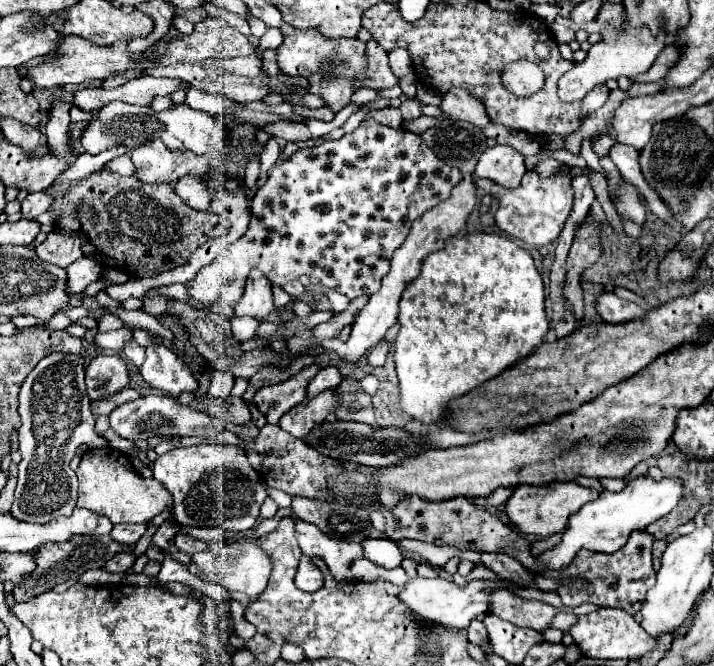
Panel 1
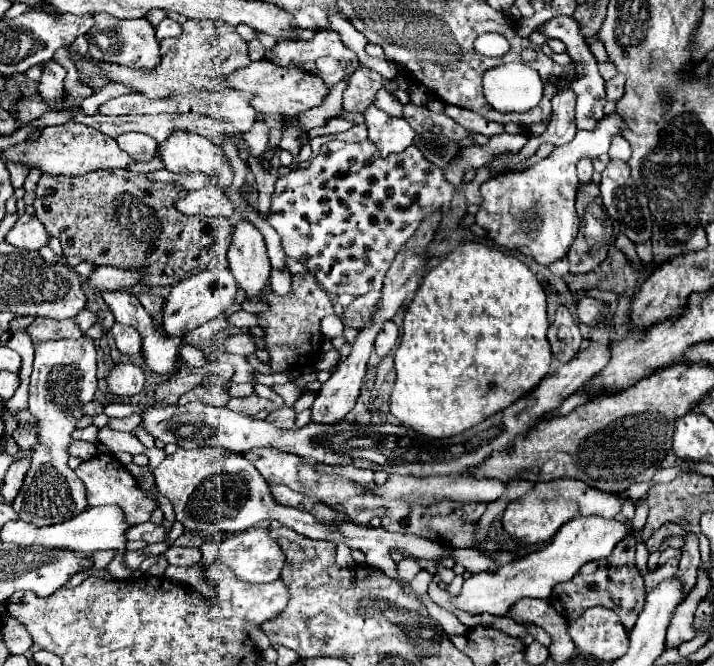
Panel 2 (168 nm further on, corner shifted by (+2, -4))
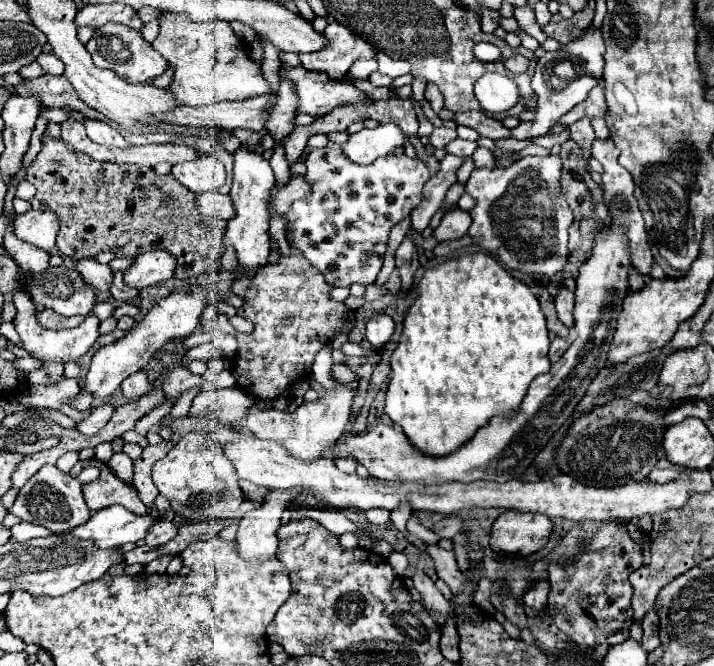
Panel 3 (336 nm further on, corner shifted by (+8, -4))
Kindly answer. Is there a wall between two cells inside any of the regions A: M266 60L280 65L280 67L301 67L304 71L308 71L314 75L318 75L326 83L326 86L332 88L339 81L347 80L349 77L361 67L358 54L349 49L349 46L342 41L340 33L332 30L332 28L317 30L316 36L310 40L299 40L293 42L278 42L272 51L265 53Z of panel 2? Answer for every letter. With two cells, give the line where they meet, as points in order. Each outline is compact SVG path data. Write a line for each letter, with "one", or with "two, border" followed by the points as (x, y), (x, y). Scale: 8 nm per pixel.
A: one

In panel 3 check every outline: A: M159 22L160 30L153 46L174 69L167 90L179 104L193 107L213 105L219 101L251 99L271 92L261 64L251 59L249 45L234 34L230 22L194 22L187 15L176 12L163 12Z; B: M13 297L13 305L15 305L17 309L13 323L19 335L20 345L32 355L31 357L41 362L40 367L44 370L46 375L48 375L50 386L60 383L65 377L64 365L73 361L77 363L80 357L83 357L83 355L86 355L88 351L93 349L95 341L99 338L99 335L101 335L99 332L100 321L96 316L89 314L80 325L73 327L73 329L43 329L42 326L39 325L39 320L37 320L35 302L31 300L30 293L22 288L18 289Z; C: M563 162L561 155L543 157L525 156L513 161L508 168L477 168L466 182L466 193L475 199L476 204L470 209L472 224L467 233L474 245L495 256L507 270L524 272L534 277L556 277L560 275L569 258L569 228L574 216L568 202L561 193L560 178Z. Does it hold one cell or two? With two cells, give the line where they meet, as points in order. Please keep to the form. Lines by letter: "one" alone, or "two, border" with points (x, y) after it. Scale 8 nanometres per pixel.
A: one
B: one
C: one

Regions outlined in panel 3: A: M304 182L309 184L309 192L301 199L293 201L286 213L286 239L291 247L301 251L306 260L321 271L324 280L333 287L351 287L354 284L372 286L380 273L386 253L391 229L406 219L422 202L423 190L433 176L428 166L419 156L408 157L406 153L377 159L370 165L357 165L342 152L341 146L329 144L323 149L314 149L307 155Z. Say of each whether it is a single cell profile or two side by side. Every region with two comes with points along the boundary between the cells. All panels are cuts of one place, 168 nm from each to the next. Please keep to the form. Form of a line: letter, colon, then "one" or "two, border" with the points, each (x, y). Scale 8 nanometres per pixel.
A: one

